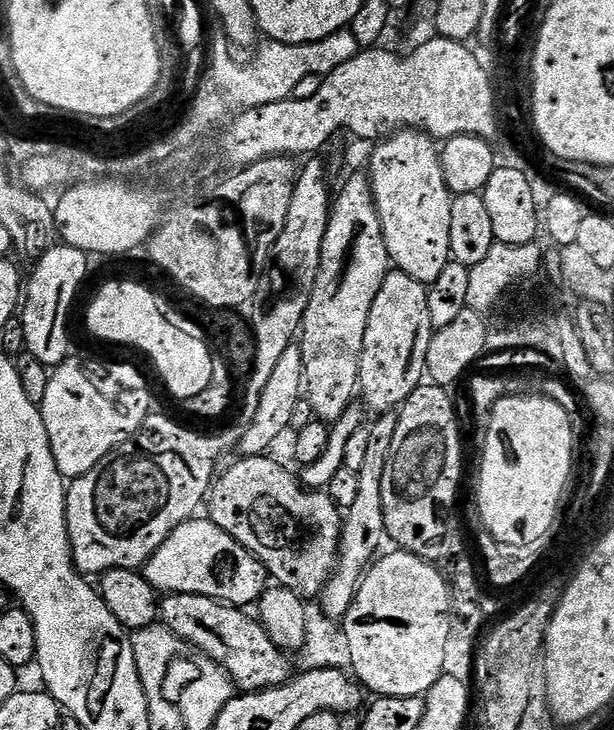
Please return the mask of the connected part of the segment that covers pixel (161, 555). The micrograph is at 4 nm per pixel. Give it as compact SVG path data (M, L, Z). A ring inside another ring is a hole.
M193 518L178 526L142 565L142 574L160 594L181 592L209 596L229 606L255 605L270 577L264 568L226 530L207 518Z

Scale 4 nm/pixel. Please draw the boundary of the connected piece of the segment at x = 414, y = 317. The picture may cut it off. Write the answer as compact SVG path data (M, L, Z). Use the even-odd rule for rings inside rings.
M390 270L378 290L378 298L374 298L374 306L370 306L370 318L366 318L366 336L362 338L358 396L364 399L365 409L368 407L372 414L399 409L410 398L412 391L420 387L426 376L426 350L430 350L433 331L427 287L410 278L410 274Z

